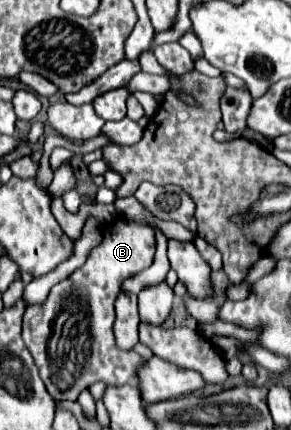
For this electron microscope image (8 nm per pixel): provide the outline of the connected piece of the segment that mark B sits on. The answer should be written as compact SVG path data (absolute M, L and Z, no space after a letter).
M116 218L112 224L106 224L102 228L102 242L90 252L88 260L78 270L74 270L66 280L52 286L44 304L30 304L26 308L22 322L22 340L30 350L36 366L40 368L40 378L44 380L54 400L76 400L78 394L90 388L90 384L94 382L116 386L136 382L136 370L144 360L136 352L126 352L116 346L112 334L114 302L120 294L122 282L138 274L140 270L148 268L154 262L154 252L156 252L154 230L148 224L128 218Z

